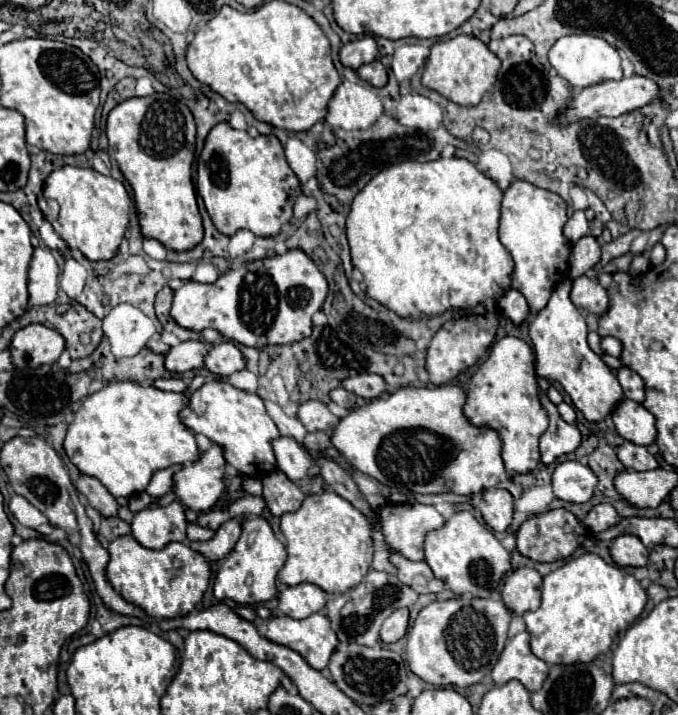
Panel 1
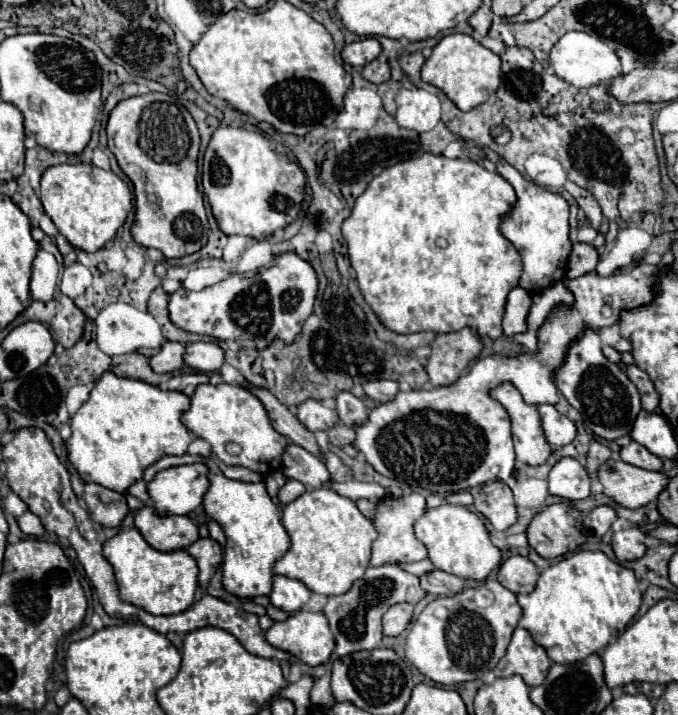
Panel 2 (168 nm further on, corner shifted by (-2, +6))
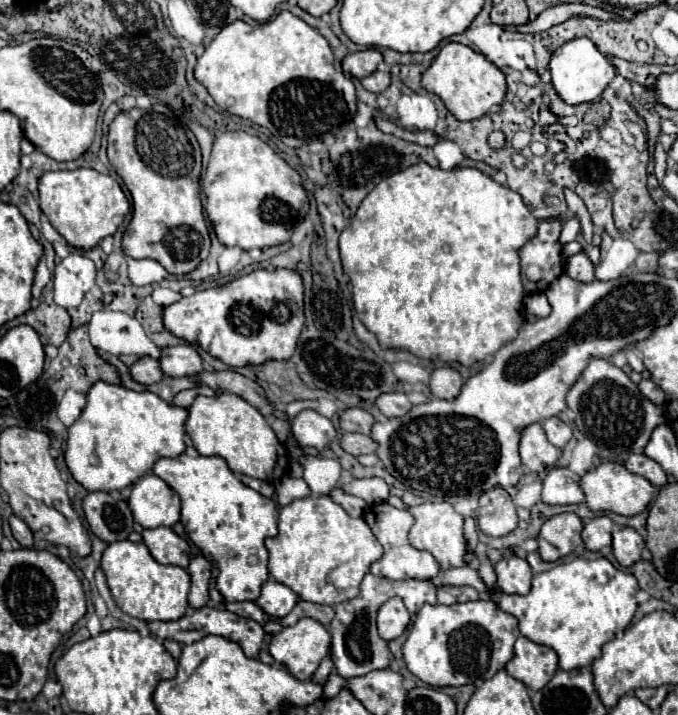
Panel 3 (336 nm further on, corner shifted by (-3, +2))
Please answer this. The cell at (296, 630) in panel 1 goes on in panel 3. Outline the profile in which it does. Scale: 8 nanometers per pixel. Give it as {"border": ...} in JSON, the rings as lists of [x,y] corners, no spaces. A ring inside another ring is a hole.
{"border":[[[300,618],[294,626],[284,628],[272,636],[268,652],[280,664],[284,664],[296,680],[310,680],[320,660],[330,652],[328,630],[312,620]]]}

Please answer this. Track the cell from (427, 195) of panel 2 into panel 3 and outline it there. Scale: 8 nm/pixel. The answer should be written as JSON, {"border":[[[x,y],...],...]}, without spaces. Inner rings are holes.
{"border":[[[420,162],[414,164],[402,172],[396,172],[388,178],[384,178],[360,204],[358,212],[352,216],[350,226],[344,228],[340,234],[340,258],[342,268],[350,278],[352,284],[352,300],[354,310],[360,318],[360,322],[378,338],[382,348],[392,350],[408,350],[410,354],[422,358],[422,360],[440,360],[444,364],[462,364],[470,368],[474,362],[482,362],[484,358],[492,356],[502,348],[504,344],[510,344],[518,328],[524,324],[524,286],[520,278],[520,256],[518,250],[536,236],[538,220],[532,216],[532,212],[526,208],[518,192],[512,192],[508,186],[502,186],[494,182],[490,176],[482,174],[476,168],[454,168],[454,170],[442,170],[442,168],[430,168],[428,164]]]}

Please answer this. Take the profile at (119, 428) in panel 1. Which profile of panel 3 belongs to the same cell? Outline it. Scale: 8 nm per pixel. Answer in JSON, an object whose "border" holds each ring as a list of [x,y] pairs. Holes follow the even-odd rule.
{"border":[[[96,382],[86,394],[86,406],[80,418],[68,428],[68,444],[66,444],[66,464],[70,474],[78,484],[82,484],[88,492],[94,490],[124,490],[132,486],[138,478],[152,470],[152,464],[158,458],[176,458],[184,452],[184,422],[188,412],[184,408],[176,408],[160,400],[152,392],[134,392],[124,386],[114,386],[106,382]]]}

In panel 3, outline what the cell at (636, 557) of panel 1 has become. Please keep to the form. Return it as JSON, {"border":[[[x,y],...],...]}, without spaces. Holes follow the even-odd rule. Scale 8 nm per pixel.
{"border":[[[616,528],[612,534],[612,548],[614,558],[622,566],[632,566],[640,560],[640,554],[644,550],[644,538],[634,528]]]}

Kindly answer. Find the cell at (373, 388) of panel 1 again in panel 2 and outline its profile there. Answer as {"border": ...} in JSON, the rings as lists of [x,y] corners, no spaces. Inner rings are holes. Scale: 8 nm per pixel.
{"border":[[[369,380],[363,384],[363,390],[371,400],[387,402],[395,396],[395,392],[399,392],[399,386],[393,380]]]}

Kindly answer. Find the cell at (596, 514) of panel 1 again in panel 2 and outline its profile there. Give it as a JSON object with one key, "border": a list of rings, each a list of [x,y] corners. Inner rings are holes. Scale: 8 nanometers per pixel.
{"border":[[[597,506],[589,512],[583,512],[583,524],[585,528],[589,528],[595,536],[605,536],[607,530],[611,528],[611,524],[617,520],[617,514],[611,506]]]}

